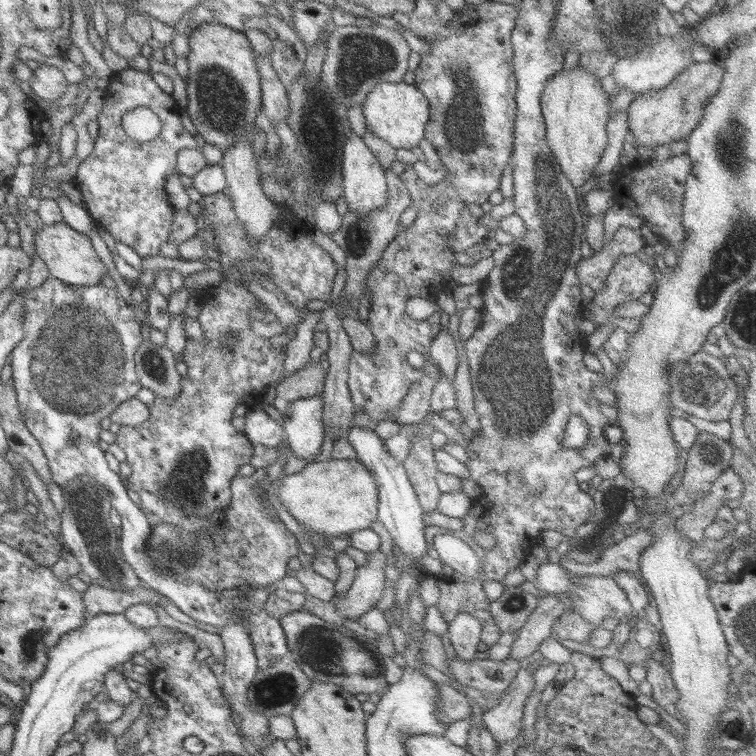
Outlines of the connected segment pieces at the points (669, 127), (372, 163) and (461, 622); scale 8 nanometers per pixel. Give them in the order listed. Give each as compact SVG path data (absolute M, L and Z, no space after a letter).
M713 61L689 64L666 87L635 96L626 110L629 138L653 151L656 146L683 141L699 124L706 101L713 97L723 70Z
M350 132L350 136L341 147L340 171L342 196L349 212L369 214L371 210L383 206L383 202L387 200L384 170L379 160L371 154L371 150L353 132Z
M456 616L447 624L447 634L455 656L463 662L475 659L478 655L480 624L474 617Z

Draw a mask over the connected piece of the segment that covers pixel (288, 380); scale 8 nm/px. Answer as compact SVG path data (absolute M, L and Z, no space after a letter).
M320 361L303 365L301 369L283 377L277 387L275 394L283 398L285 402L291 403L303 397L313 397L319 395L324 383L324 371Z

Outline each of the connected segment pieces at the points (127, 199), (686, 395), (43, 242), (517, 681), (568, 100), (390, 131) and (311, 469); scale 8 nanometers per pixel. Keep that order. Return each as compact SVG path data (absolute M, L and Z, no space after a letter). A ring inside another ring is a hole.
M125 68L118 74L113 74L111 80L102 84L102 107L97 121L97 138L93 141L93 150L77 166L72 182L78 188L85 210L94 220L97 227L107 230L114 242L121 242L132 248L140 258L157 255L159 246L167 242L171 232L172 214L174 209L167 202L167 195L163 190L163 183L169 173L177 173L175 161L177 151L181 148L197 147L196 140L181 126L179 118L183 108L171 98L170 94L163 92L151 79L151 74L145 74L133 69ZM133 108L148 108L160 120L160 132L156 138L148 142L134 142L122 130L122 117L125 112Z
M701 349L685 360L673 362L667 370L667 396L671 408L678 408L688 415L701 420L715 422L728 420L733 403L737 398L737 388L730 376L725 374L721 360L705 353Z
M65 223L43 225L33 235L35 254L39 256L47 268L48 274L65 285L83 286L101 284L103 276L107 276L104 264L99 260L87 236L75 232Z
M519 668L503 691L495 707L489 708L481 715L485 729L497 744L515 739L521 732L521 711L525 700L533 690L532 674L525 668Z
M562 66L555 76L543 84L539 102L545 126L545 143L565 179L576 191L585 180L595 175L595 165L605 149L605 123L611 97L601 89L595 76L578 66L570 70L563 70Z
M379 81L367 92L361 105L365 129L389 146L410 150L423 139L429 115L427 98L415 86L401 82Z
M330 459L306 464L301 472L283 476L275 496L299 527L323 537L350 536L376 520L374 481L364 466L355 460Z

